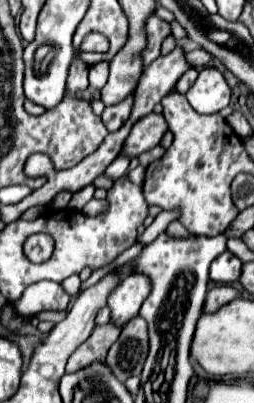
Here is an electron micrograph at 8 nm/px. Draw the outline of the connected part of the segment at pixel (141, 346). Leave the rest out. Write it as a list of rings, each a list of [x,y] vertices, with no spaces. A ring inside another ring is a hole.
[[[141,316],[129,320],[123,326],[117,342],[109,348],[105,364],[117,376],[117,380],[125,382],[131,376],[139,376],[143,370],[143,362],[147,356],[147,322]]]

